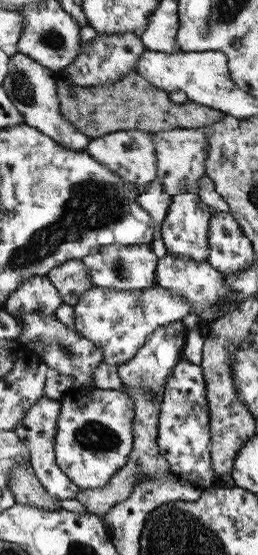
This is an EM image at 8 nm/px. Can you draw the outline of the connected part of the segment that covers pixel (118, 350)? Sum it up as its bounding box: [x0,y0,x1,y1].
[74,285,194,367]

